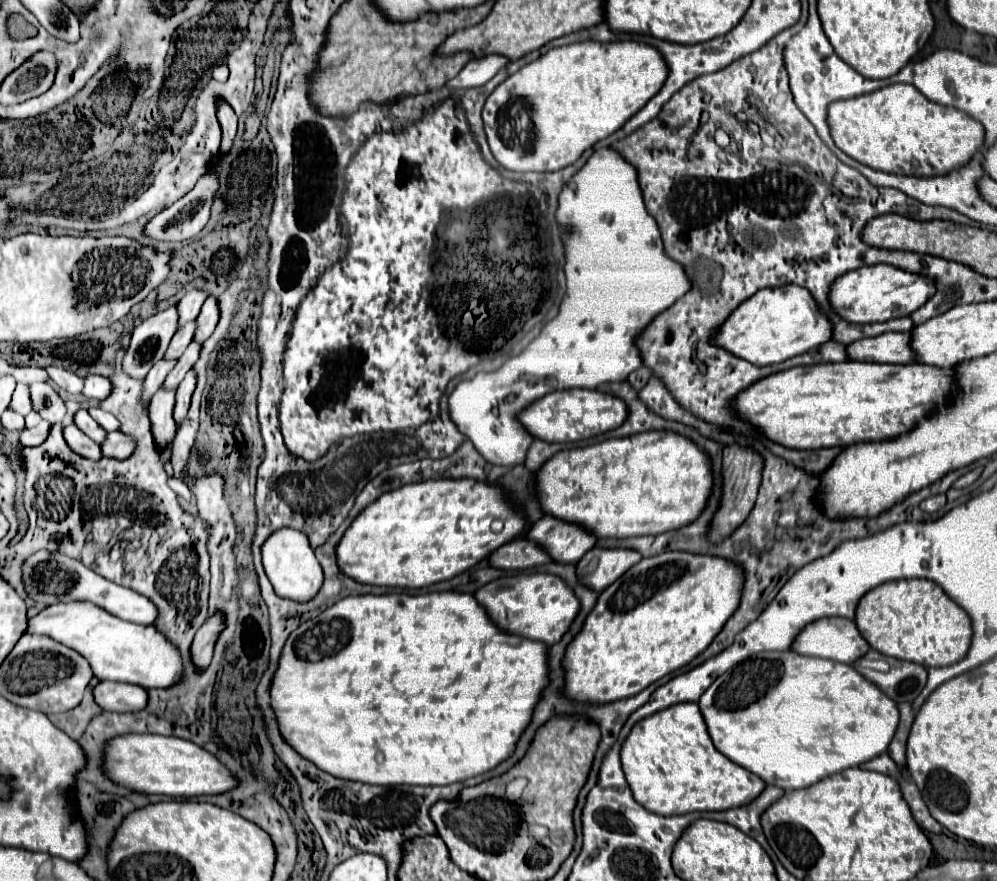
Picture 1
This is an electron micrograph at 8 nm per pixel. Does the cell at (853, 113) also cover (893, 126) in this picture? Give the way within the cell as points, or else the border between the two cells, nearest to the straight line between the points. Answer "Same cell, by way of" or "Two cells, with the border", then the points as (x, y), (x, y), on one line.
Same cell, by way of (872, 125)

